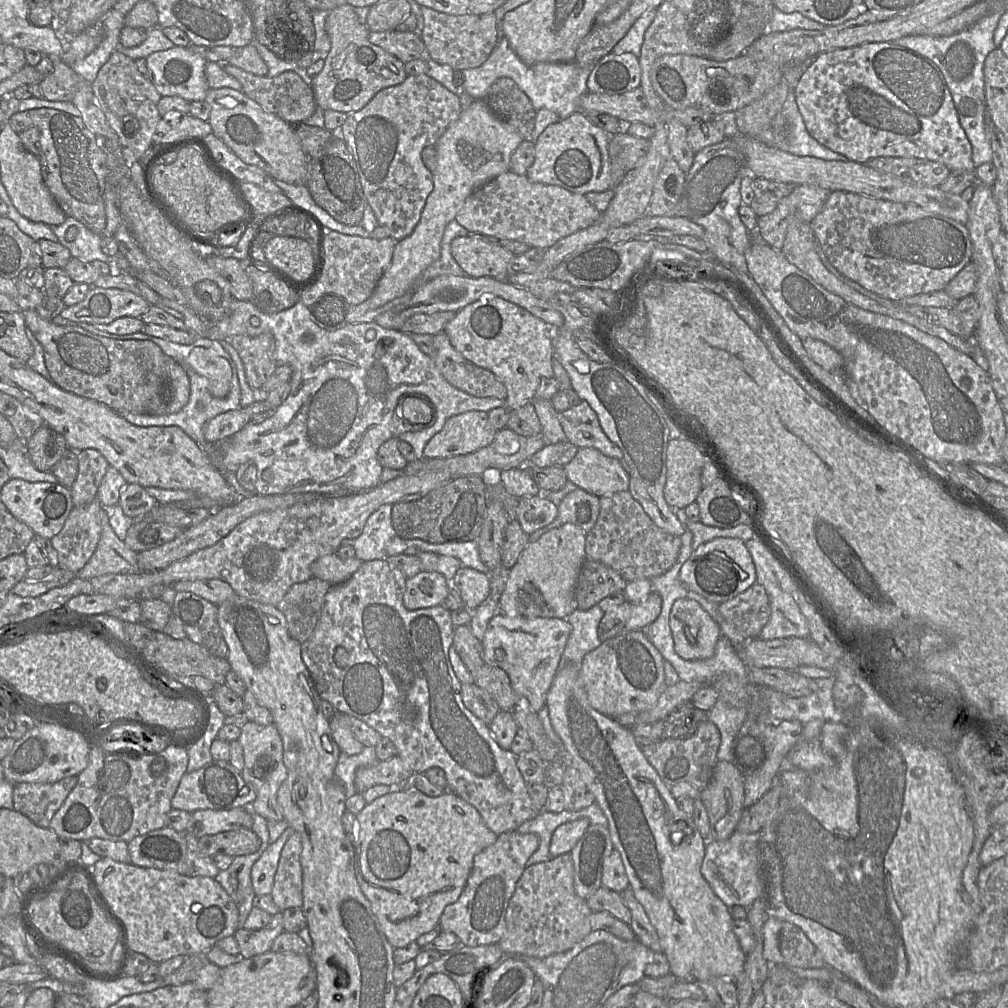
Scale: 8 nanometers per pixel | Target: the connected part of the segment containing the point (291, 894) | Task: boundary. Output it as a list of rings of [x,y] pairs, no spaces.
[[[293,832],[282,849],[271,892],[272,899],[280,911],[302,908],[301,852],[300,836]]]

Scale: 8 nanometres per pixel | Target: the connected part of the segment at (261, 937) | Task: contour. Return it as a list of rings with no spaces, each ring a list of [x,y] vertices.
[[[281,912],[272,916],[269,924],[259,930],[239,928],[234,938],[242,958],[251,958],[271,951],[275,938],[284,931],[283,915]]]

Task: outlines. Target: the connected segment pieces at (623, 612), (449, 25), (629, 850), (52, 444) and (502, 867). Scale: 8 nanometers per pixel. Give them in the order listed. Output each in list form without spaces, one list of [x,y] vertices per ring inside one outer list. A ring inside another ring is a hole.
[[[651,592],[641,603],[626,601],[609,608],[598,625],[599,639],[603,642],[627,631],[645,630],[658,618],[661,606],[661,596]]]
[[[421,7],[424,27],[421,39],[432,60],[447,64],[454,70],[480,66],[490,56],[501,37],[500,23],[494,13],[480,15],[451,15],[428,7]]]
[[[566,665],[557,670],[546,697],[546,707],[551,725],[564,744],[565,763],[580,772],[608,820],[612,844],[620,853],[629,887],[656,929],[670,973],[679,981],[702,982],[715,977],[735,981],[744,970],[747,955],[733,931],[730,908],[715,895],[701,874],[708,840],[701,836],[692,815],[677,806],[669,787],[648,762],[631,730],[590,705],[578,665]]]
[[[44,425],[24,441],[26,453],[35,468],[41,472],[52,472],[63,454],[69,449],[64,437]]]
[[[509,831],[498,835],[494,844],[475,855],[459,899],[448,905],[440,917],[440,930],[454,933],[463,945],[470,947],[498,944],[506,931],[505,913],[516,882],[538,846],[539,837],[536,834]]]

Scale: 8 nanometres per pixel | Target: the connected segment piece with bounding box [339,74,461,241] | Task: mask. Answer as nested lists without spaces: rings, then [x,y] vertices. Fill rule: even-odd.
[[[426,74],[407,76],[402,84],[378,92],[366,106],[348,114],[339,130],[356,163],[363,193],[378,222],[387,228],[390,237],[401,241],[408,237],[418,224],[429,194],[433,190],[433,173],[422,162],[424,148],[435,146],[448,127],[461,113],[460,98],[441,83]]]

